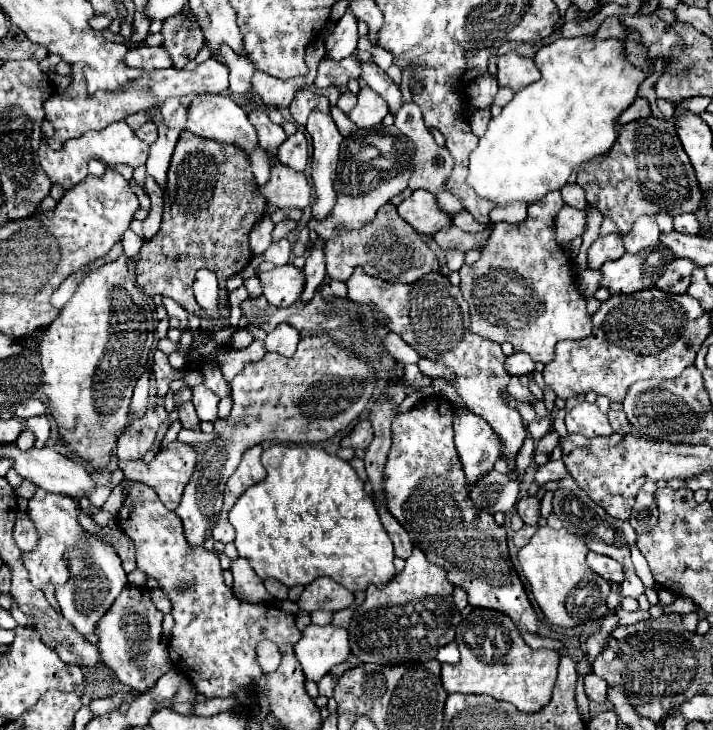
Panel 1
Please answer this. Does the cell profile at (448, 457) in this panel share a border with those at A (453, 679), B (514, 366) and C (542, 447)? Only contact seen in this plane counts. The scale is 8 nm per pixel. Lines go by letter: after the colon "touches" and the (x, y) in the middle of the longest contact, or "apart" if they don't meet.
A: touches (501, 612)
B: apart
C: apart

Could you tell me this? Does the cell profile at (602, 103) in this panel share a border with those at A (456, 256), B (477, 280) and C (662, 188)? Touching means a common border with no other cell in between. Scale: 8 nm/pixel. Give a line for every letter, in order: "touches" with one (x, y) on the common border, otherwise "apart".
A: apart
B: touches (544, 196)
C: touches (612, 145)

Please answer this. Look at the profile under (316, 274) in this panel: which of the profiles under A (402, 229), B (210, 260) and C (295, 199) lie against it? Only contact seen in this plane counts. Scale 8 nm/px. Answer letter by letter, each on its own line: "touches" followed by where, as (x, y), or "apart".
A: touches (323, 259)
B: apart
C: apart

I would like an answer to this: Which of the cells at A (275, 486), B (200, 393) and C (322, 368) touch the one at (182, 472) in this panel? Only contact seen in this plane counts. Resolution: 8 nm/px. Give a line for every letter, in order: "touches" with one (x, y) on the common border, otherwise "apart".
A: apart
B: apart
C: touches (186, 484)

